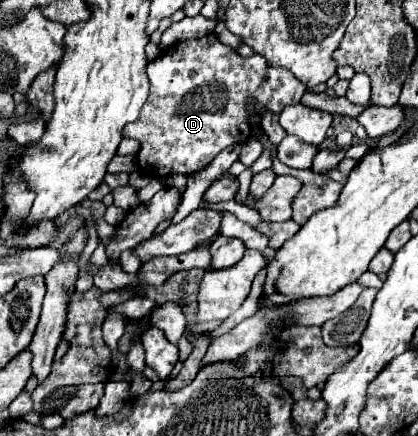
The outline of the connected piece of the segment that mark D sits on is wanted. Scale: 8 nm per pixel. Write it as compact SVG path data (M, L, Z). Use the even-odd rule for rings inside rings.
M216 34L172 44L160 54L160 58L152 60L146 66L146 74L150 80L148 100L142 106L140 118L132 124L126 124L124 138L134 138L140 142L136 162L152 178L166 178L170 174L192 176L198 170L206 168L226 146L246 142L250 134L250 122L242 104L246 96L254 96L258 104L266 104L266 108L272 112L282 112L286 106L298 104L306 92L306 86L300 84L300 80L296 80L296 76L286 68L268 66L266 58L260 54L242 58L236 50L220 44L220 40L216 40Z

